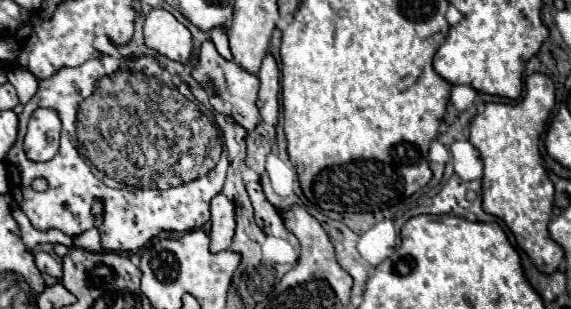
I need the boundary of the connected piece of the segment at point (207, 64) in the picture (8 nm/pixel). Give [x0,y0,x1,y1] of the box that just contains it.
[192,42,260,132]

